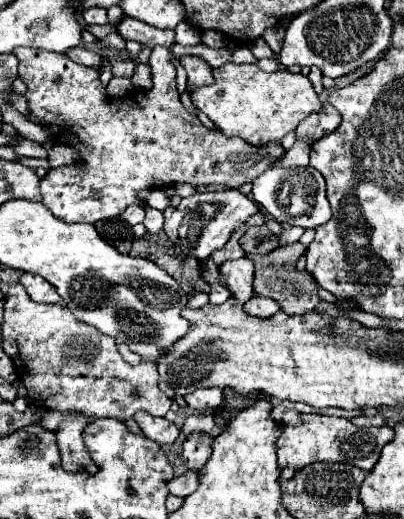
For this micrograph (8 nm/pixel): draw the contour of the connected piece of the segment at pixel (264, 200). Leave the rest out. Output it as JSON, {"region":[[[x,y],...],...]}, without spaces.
{"region":[[[288,167],[288,169],[268,169],[268,173],[262,173],[252,183],[252,197],[262,207],[264,213],[274,217],[278,223],[284,225],[300,225],[304,229],[316,229],[318,225],[324,225],[332,213],[326,199],[326,185],[322,175],[308,167]]]}

